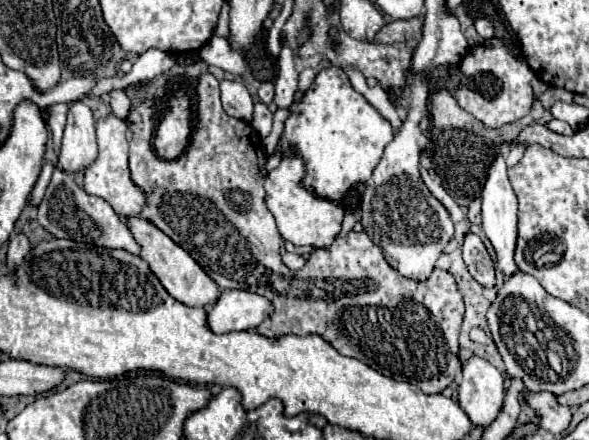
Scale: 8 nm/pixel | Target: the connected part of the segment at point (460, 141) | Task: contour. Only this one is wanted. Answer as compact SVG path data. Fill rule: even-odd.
M535 78L535 80L531 80L531 86L533 86L535 102L533 102L529 114L503 126L503 130L491 130L491 128L483 126L483 122L479 122L469 112L465 112L459 106L459 102L455 100L455 96L451 92L447 92L445 88L431 92L429 110L431 110L433 128L431 128L431 138L429 138L431 142L427 144L425 152L433 162L433 170L443 180L443 188L447 190L447 194L451 194L451 198L455 198L455 202L459 202L459 206L469 206L471 200L475 200L481 194L483 182L487 180L487 170L491 166L491 158L499 150L501 142L511 142L531 122L547 124L553 120L551 112L545 110L539 102L539 96L545 92L547 84L539 78Z

